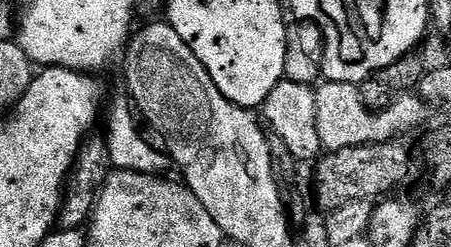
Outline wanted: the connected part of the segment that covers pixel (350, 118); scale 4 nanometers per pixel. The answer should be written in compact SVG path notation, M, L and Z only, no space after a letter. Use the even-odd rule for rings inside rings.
M327 81L320 84L322 84L321 87L315 88L316 129L321 148L325 152L350 149L363 143L384 143L385 140L400 133L396 131L408 131L420 123L421 100L415 94L404 93L393 98L389 102L392 104L385 111L380 111L375 115L372 112L375 110L369 109L362 102L362 91L357 84L330 83Z

